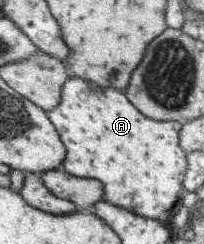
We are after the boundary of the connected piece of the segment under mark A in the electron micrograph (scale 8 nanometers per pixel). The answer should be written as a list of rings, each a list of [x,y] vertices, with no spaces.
[[[77,76],[68,77],[60,92],[59,104],[46,111],[65,149],[60,169],[77,178],[95,178],[103,186],[103,201],[125,208],[137,216],[167,222],[169,213],[179,204],[183,175],[187,160],[179,147],[178,134],[181,123],[155,122],[143,118],[127,100],[125,94],[113,88],[98,88]]]

